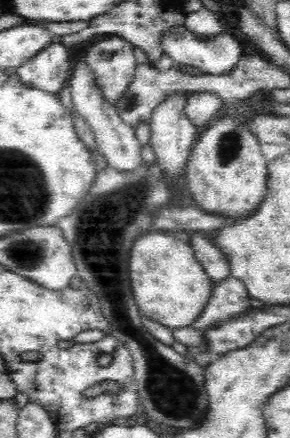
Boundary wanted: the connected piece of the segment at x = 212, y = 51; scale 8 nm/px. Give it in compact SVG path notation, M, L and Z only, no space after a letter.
M186 25L169 28L161 36L160 48L162 48L164 54L175 61L175 65L190 65L199 68L203 74L210 74L211 76L230 74L244 55L240 42L230 32L223 32L218 36L212 37L210 40L205 40L194 36L192 31L188 31Z

